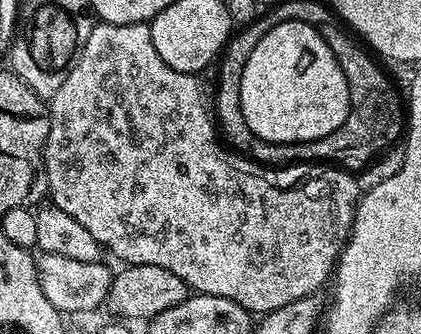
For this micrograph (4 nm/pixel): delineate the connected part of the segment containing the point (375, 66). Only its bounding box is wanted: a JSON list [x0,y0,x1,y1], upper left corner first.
[299,27,405,166]

